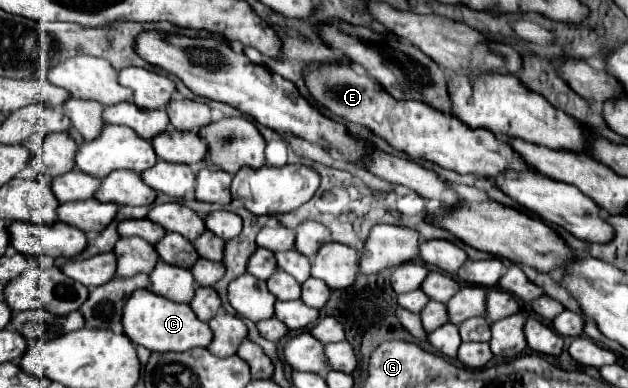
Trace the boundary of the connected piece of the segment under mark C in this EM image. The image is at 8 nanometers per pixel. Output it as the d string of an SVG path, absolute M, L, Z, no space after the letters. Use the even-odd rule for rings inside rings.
M136 290L132 298L128 298L122 324L126 336L150 352L186 352L192 348L208 348L208 342L212 342L210 326L200 322L188 304L170 302L150 290Z

